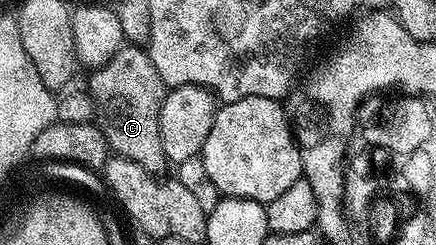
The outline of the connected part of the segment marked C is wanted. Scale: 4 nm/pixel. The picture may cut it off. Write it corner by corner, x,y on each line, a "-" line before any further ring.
130,44
124,45
105,63
94,71
89,93
95,99
94,121
107,140
107,145
118,157
139,164
152,176
163,176
169,169
165,148
161,148
161,104
165,87
153,60
146,49

